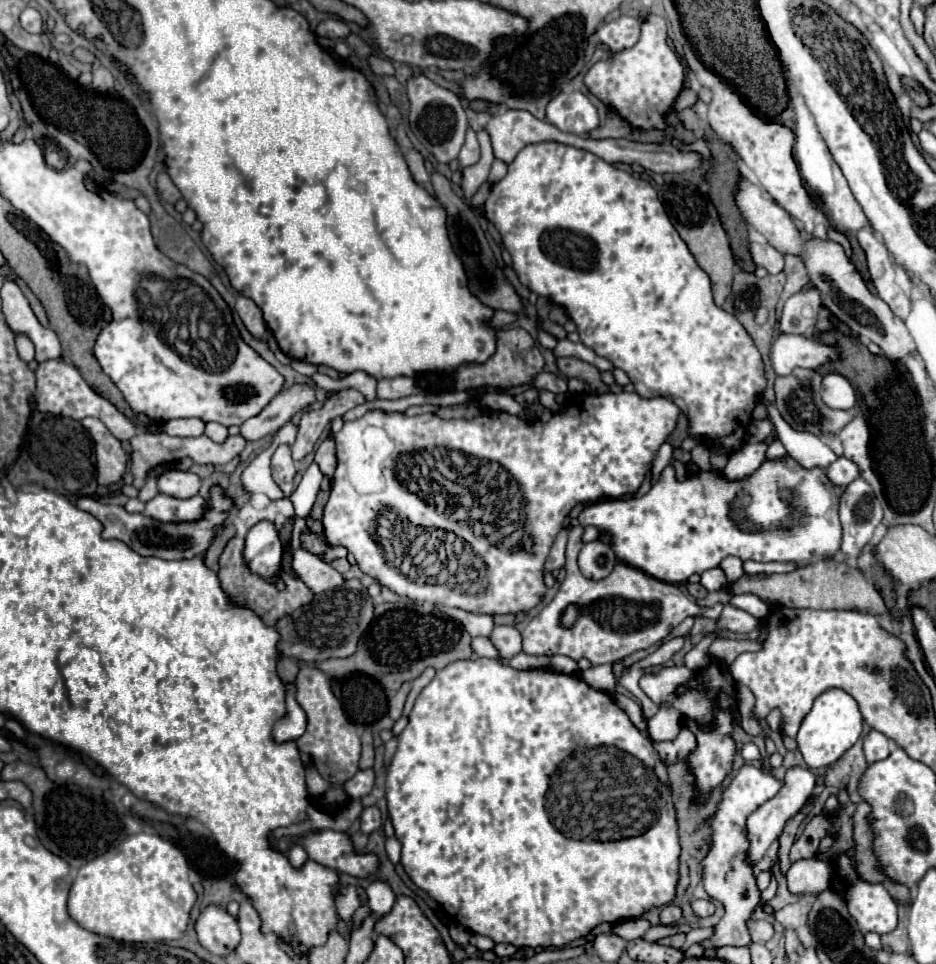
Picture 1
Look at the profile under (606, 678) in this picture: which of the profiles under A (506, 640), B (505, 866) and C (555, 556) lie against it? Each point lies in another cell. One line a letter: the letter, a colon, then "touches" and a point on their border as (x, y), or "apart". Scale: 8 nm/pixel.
A: apart
B: touches (595, 688)
C: apart

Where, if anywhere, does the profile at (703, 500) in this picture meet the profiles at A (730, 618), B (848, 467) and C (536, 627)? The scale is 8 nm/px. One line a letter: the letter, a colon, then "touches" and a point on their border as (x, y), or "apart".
A: apart
B: touches (833, 482)
C: touches (647, 573)

